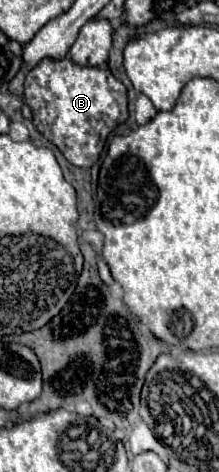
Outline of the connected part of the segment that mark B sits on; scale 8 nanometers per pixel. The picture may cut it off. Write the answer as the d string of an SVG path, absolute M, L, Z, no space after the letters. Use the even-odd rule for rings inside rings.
M46 57L30 69L24 81L24 99L34 109L36 129L76 167L90 167L96 163L110 131L128 117L128 95L124 83L118 81L110 69L84 67L70 57ZM42 109L46 115L44 119L38 115Z

